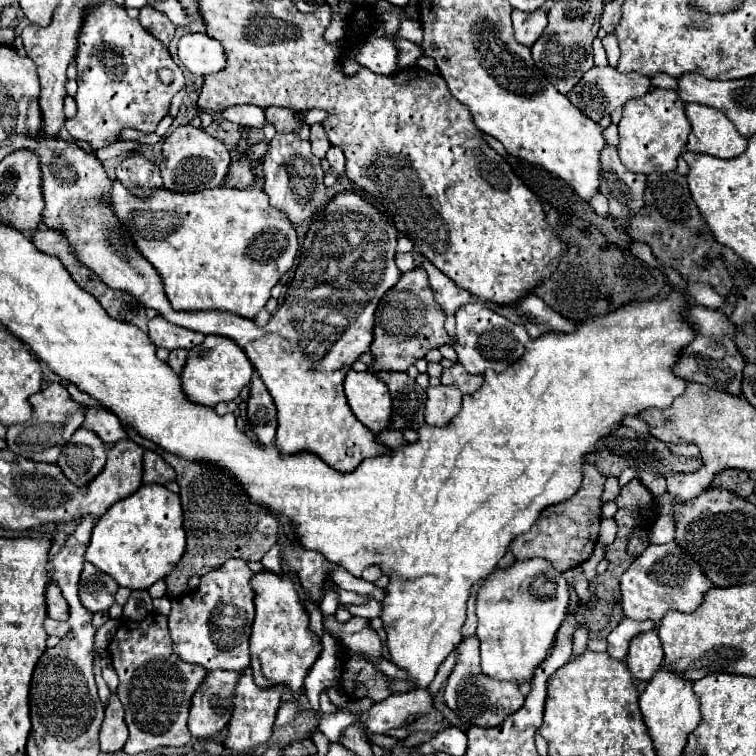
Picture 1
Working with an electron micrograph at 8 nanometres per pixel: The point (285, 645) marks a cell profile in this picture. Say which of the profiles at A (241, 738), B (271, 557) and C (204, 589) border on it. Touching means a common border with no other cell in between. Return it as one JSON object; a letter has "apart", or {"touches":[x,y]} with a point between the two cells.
{"A":{"touches":[268,686]},"B":{"touches":[274,571]},"C":{"touches":[253,617]}}

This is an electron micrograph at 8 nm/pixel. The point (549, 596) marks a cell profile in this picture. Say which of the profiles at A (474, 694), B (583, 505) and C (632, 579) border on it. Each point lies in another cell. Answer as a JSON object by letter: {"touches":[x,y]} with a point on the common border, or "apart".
{"A":{"touches":[487,675]},"B":{"touches":[542,559]},"C":"apart"}

